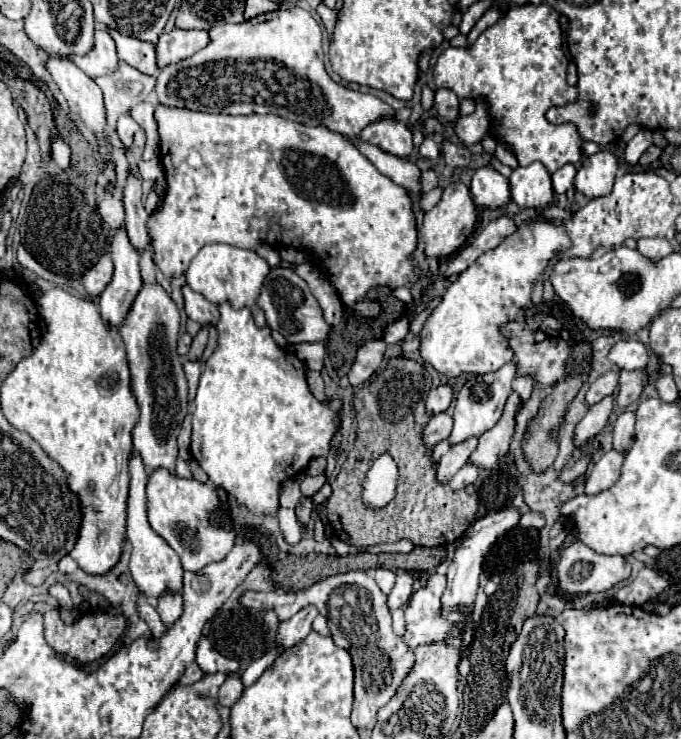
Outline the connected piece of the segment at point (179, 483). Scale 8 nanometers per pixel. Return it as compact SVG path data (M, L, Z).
M155 469L151 473L147 483L149 523L181 557L185 571L203 569L213 561L223 561L233 549L237 531L233 525L219 523L217 511L221 511L221 499L213 485L205 485L195 479L173 477L167 469Z

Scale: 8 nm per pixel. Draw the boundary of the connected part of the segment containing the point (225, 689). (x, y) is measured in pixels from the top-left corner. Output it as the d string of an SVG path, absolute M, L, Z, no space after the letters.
M227 677L227 681L219 687L219 703L221 705L235 705L239 701L239 697L243 695L243 683L239 677Z

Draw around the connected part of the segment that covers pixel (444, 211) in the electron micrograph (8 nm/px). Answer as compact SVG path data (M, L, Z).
M451 183L449 187L445 187L441 201L425 213L423 225L421 225L421 237L425 243L425 257L447 257L453 255L471 235L473 227L475 227L475 219L477 219L477 211L475 205L469 197L469 189L463 183Z

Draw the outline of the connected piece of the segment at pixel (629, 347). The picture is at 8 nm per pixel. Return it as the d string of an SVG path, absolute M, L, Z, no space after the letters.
M627 339L627 341L619 341L611 353L609 359L625 371L635 371L635 369L643 369L649 361L649 353L647 347L635 339Z

